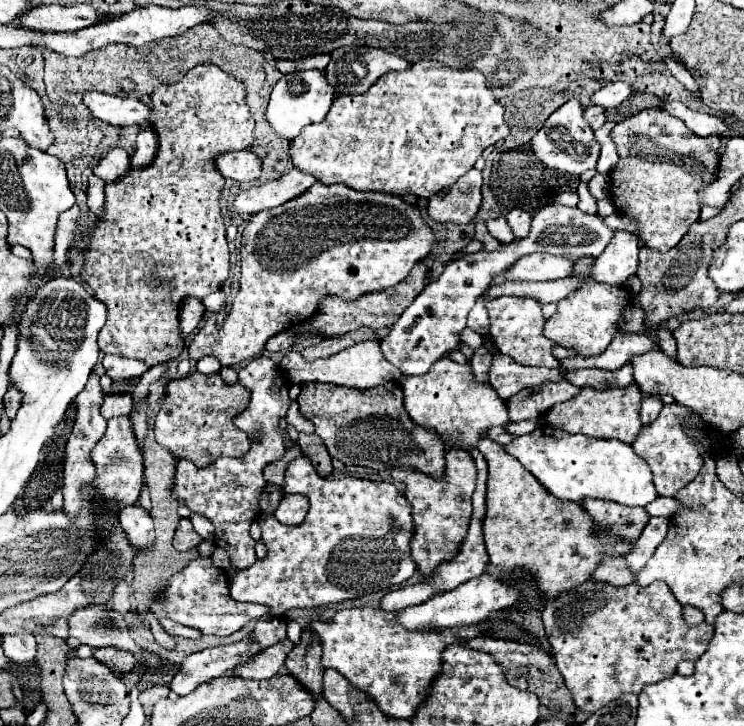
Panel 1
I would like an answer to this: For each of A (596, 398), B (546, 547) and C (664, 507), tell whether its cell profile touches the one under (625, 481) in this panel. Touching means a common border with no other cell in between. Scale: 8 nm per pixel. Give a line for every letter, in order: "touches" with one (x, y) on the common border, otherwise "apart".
A: touches (585, 434)
B: touches (537, 479)
C: touches (651, 501)

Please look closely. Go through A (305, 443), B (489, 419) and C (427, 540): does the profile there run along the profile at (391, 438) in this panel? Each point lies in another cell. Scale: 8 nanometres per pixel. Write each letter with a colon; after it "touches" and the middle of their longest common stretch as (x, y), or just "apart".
A: touches (324, 445)
B: touches (413, 420)
C: touches (422, 470)

